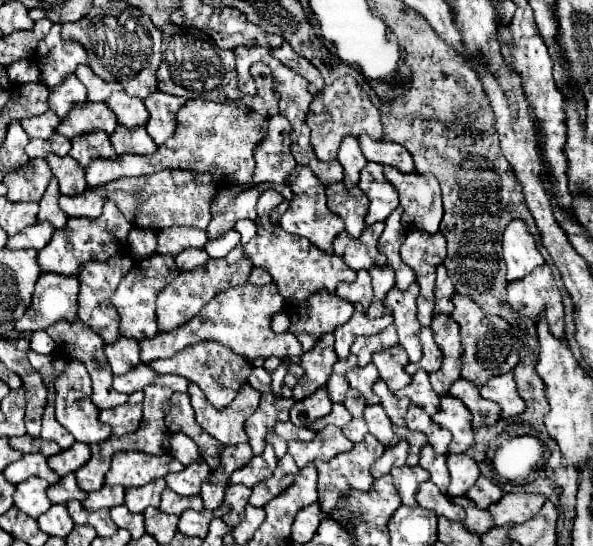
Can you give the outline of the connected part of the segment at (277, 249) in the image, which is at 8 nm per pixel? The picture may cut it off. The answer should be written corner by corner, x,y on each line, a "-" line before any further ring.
283,201
270,212
270,224
274,228
274,234
264,228
260,218
256,218
258,234
248,244
244,244
244,252
256,268
262,268
272,276
272,282
278,286
278,292
284,298
284,302
288,306
298,306
298,304
306,302
316,292
326,290
328,294
334,294
336,286
344,280
346,282
354,280
356,272
346,262
342,262
338,256
318,252
318,248
314,248
314,244
302,240
302,236
290,236
288,232
282,232
278,220
280,220
282,212
288,207
289,202

